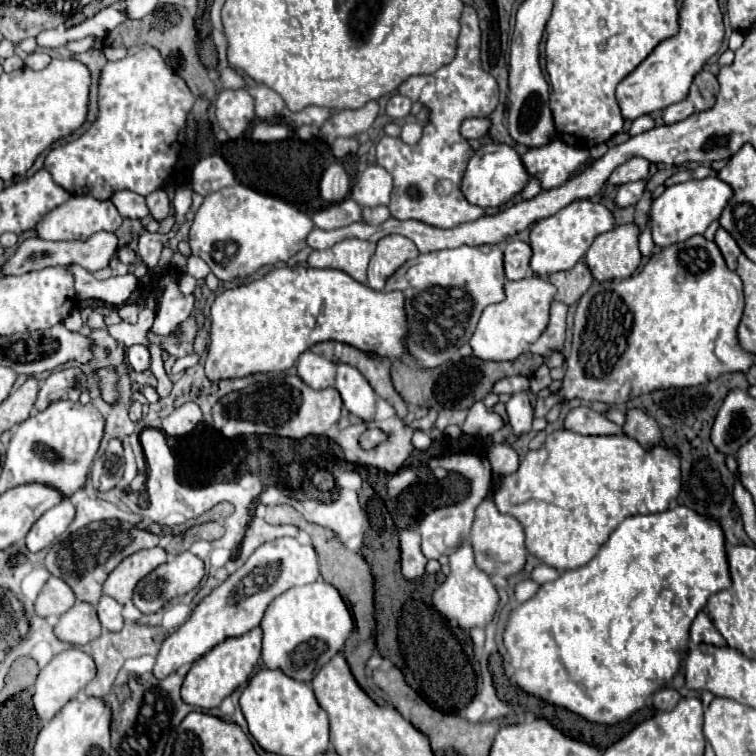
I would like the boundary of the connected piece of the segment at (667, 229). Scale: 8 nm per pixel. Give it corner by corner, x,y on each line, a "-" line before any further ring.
703,178
703,180
687,180
681,184
669,186
659,198
655,198
651,206
651,230
653,242
661,248
671,246
675,242
683,242
695,234
703,234
707,226
717,220
727,206
733,190
721,178

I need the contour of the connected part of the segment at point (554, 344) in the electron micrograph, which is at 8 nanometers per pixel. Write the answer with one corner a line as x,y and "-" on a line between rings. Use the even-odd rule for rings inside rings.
553,302
547,328
539,336
539,340
529,346
529,350
539,356
547,356
551,354
551,350
561,350
565,340
565,318
567,318
567,306
563,306
561,302

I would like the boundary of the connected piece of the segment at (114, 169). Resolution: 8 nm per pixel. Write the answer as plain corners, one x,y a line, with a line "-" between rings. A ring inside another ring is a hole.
143,46
141,52
131,54
119,62
107,62
99,80
99,116
91,128
73,142
53,148
45,158
45,168
53,180
71,194
89,194
95,198
111,198
119,190
133,190
141,196
161,188
177,162
179,148
183,144
183,132
187,114
193,108
195,96
181,76
173,72
169,64
153,46

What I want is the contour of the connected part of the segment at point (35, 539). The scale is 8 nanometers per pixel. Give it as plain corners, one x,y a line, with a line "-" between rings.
63,498
59,504
47,510
29,530
27,534
29,552
37,552
51,546
51,542
67,530
73,518
75,518
75,506
71,504
69,498

